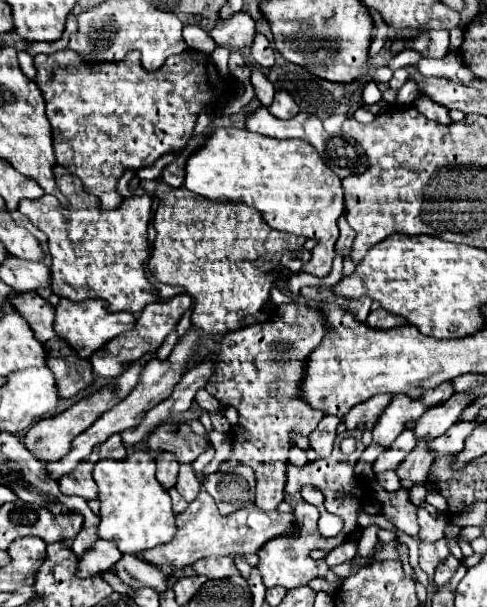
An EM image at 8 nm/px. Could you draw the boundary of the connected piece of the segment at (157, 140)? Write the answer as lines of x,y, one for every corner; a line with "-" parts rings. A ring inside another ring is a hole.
69,49
47,57
51,69
37,67
35,83
47,105
57,163
83,181
83,189
99,199
101,209
119,207
121,195
115,193
115,185
125,169
153,165
159,155
183,149
197,113
205,105
215,105
223,95
223,81
211,57
195,49
169,57
157,71
145,71
137,51
127,53
121,63
97,65
85,65

